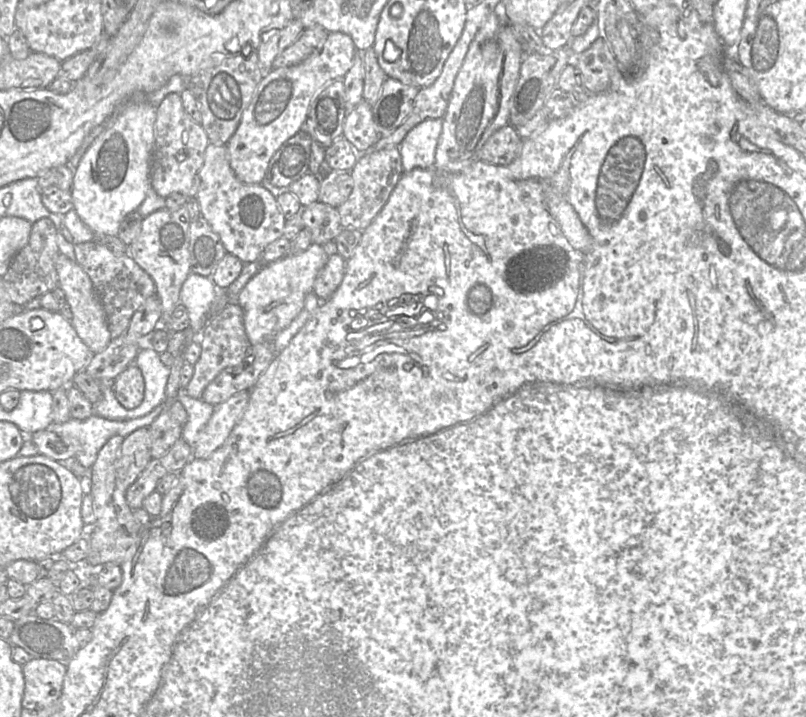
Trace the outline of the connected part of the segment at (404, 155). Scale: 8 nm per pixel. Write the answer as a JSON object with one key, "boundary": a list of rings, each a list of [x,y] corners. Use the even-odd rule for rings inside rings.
{"boundary":[[[443,118],[426,119],[412,128],[399,145],[404,173],[434,166]]]}

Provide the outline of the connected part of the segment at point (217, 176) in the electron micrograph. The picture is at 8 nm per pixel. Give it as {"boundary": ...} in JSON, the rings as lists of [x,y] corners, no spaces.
{"boundary":[[[208,144],[199,176],[196,199],[201,215],[219,235],[227,253],[239,258],[243,264],[260,261],[264,249],[283,236],[286,219],[276,198],[261,184],[245,184],[236,177],[223,144]]]}

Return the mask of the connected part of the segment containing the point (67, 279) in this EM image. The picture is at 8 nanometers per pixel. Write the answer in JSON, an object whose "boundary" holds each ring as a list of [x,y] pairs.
{"boundary":[[[62,253],[58,254],[55,267],[58,273],[59,287],[64,291],[73,314],[71,324],[78,336],[93,353],[96,354],[105,350],[112,338],[108,329],[104,308],[91,279],[76,261],[70,260]]]}

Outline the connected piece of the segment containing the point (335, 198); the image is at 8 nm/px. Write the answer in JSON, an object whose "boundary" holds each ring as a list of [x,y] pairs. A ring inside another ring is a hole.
{"boundary":[[[330,170],[320,179],[318,201],[337,208],[348,199],[353,186],[350,171]]]}

